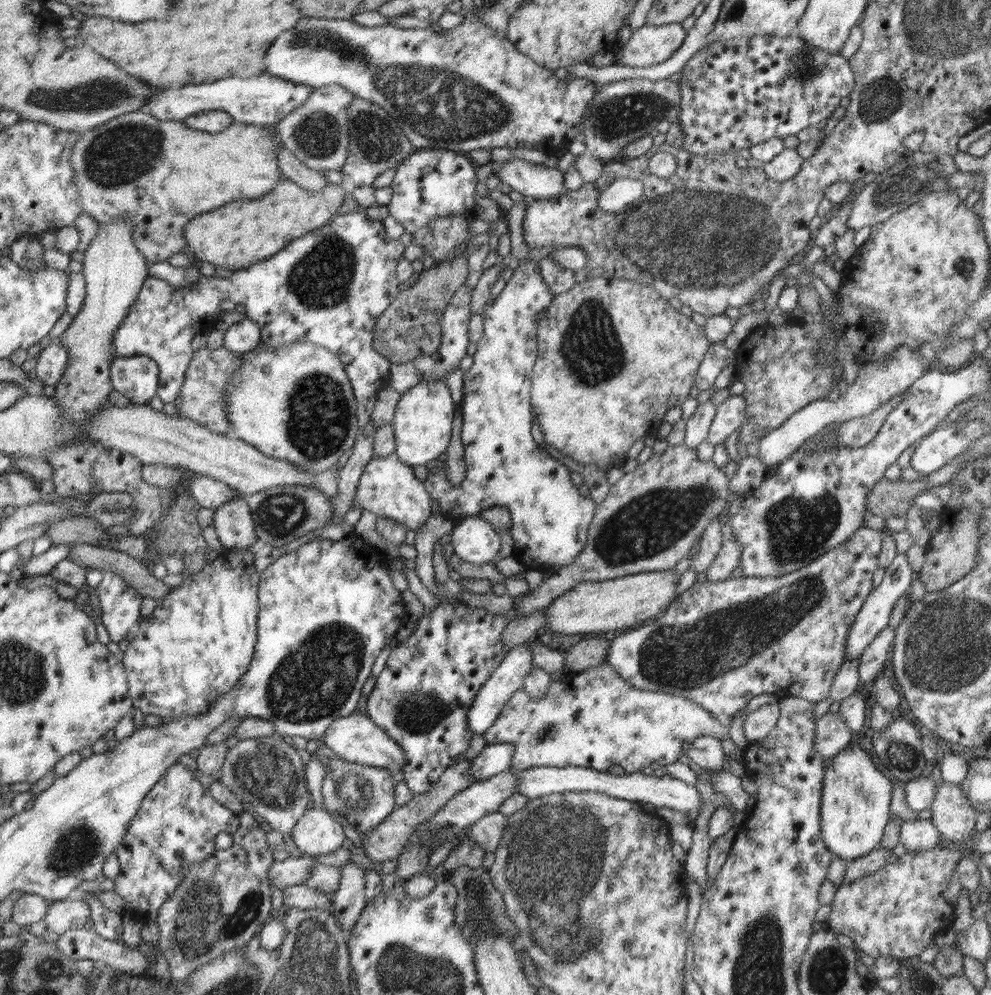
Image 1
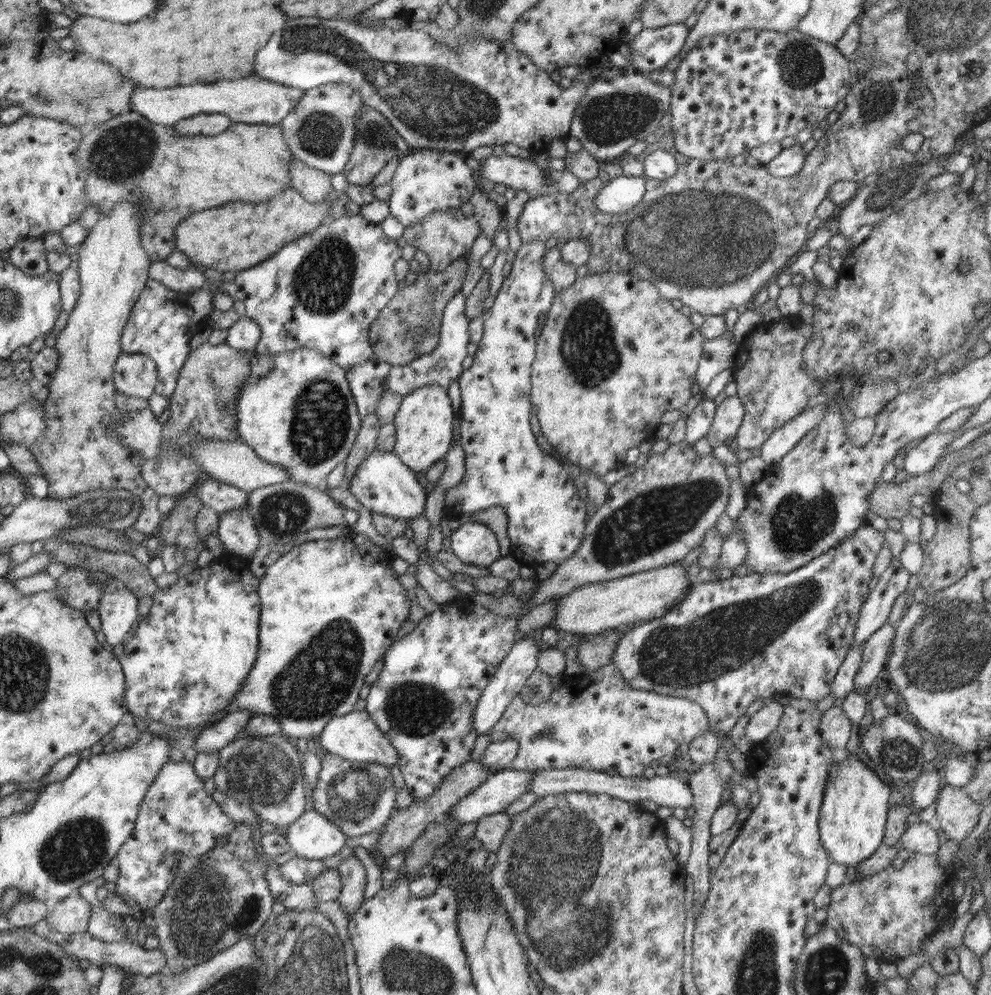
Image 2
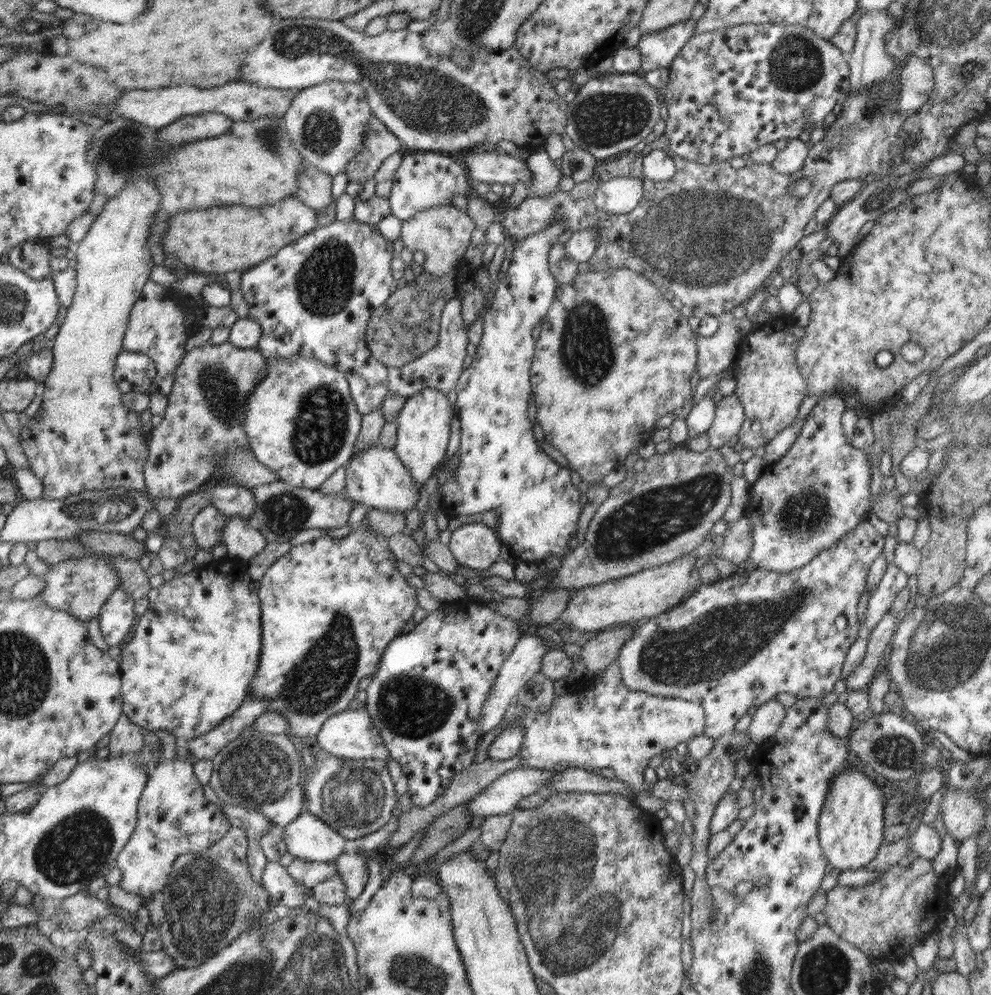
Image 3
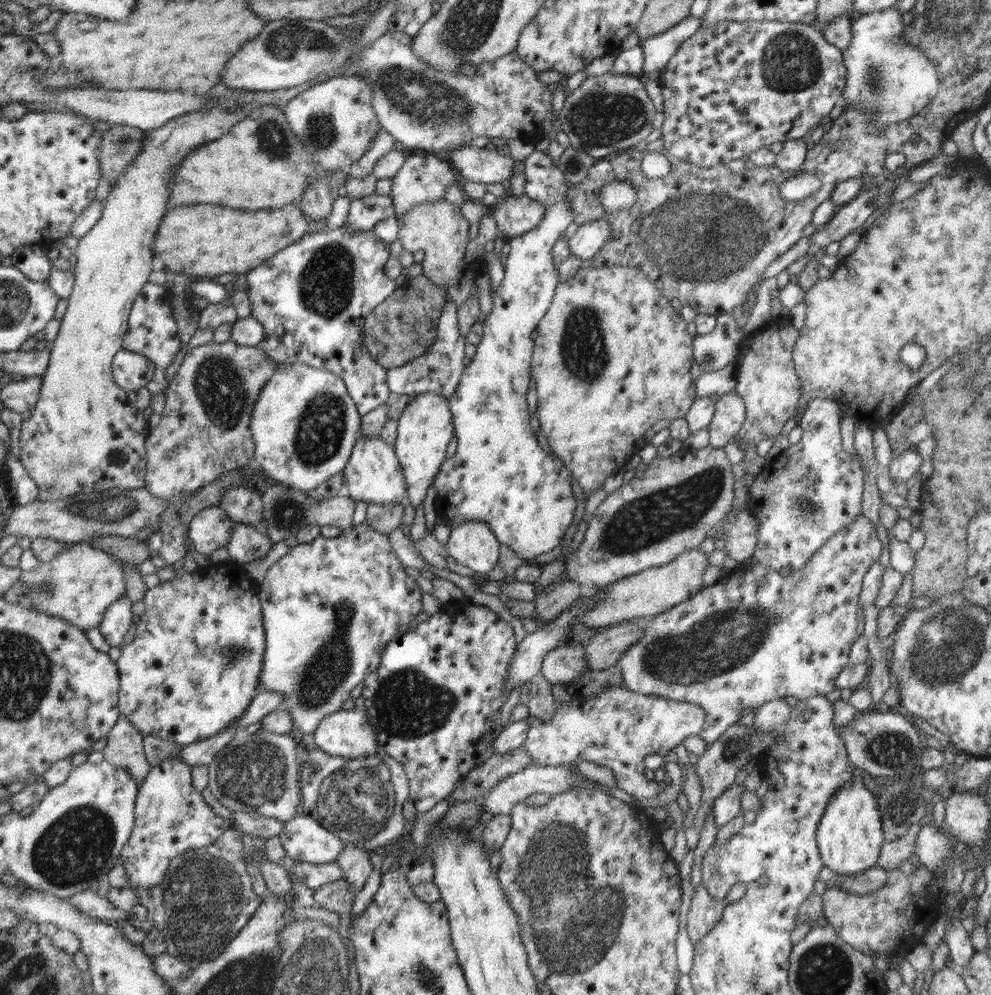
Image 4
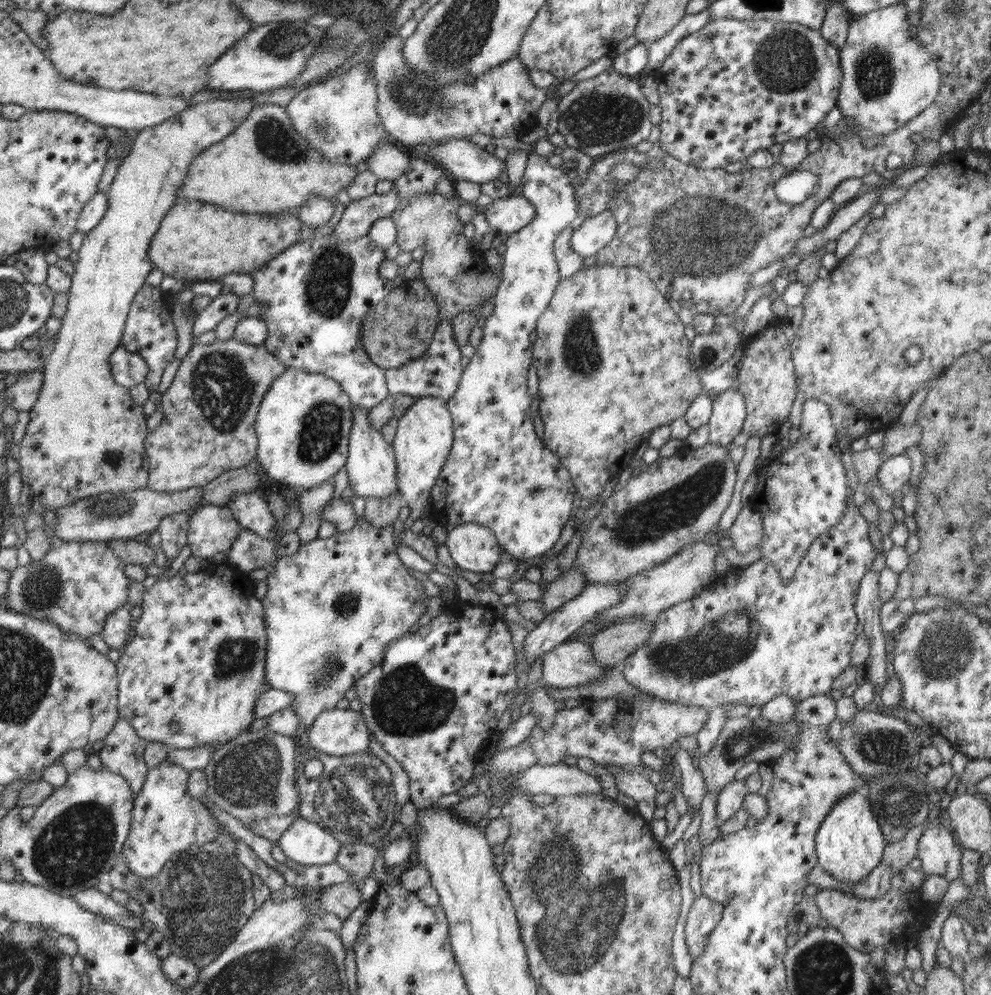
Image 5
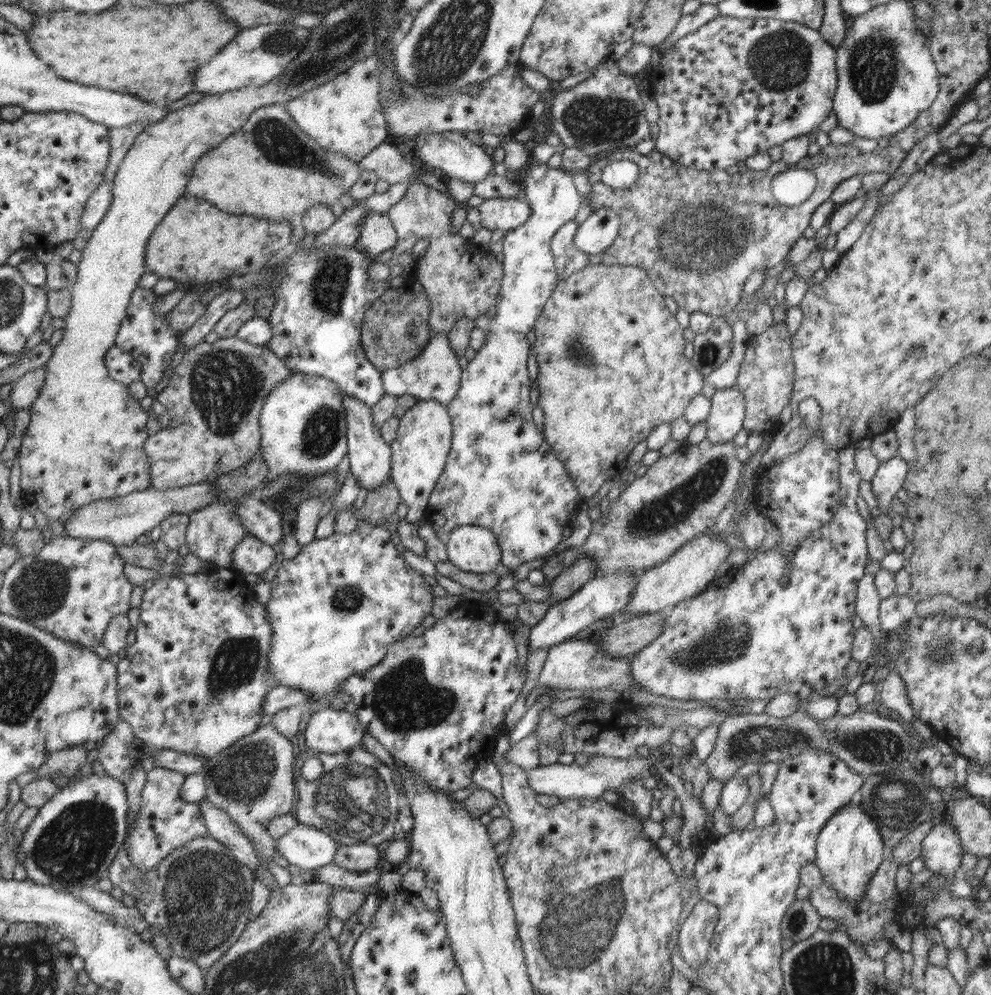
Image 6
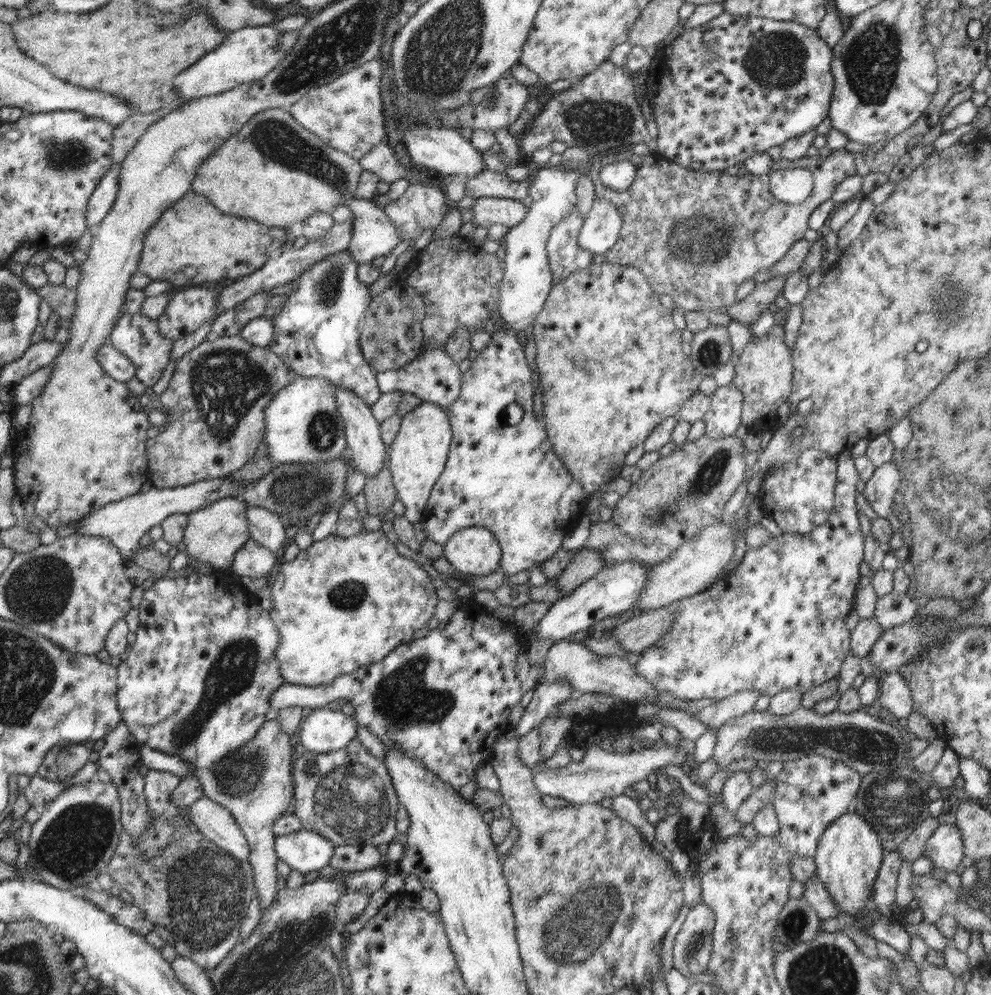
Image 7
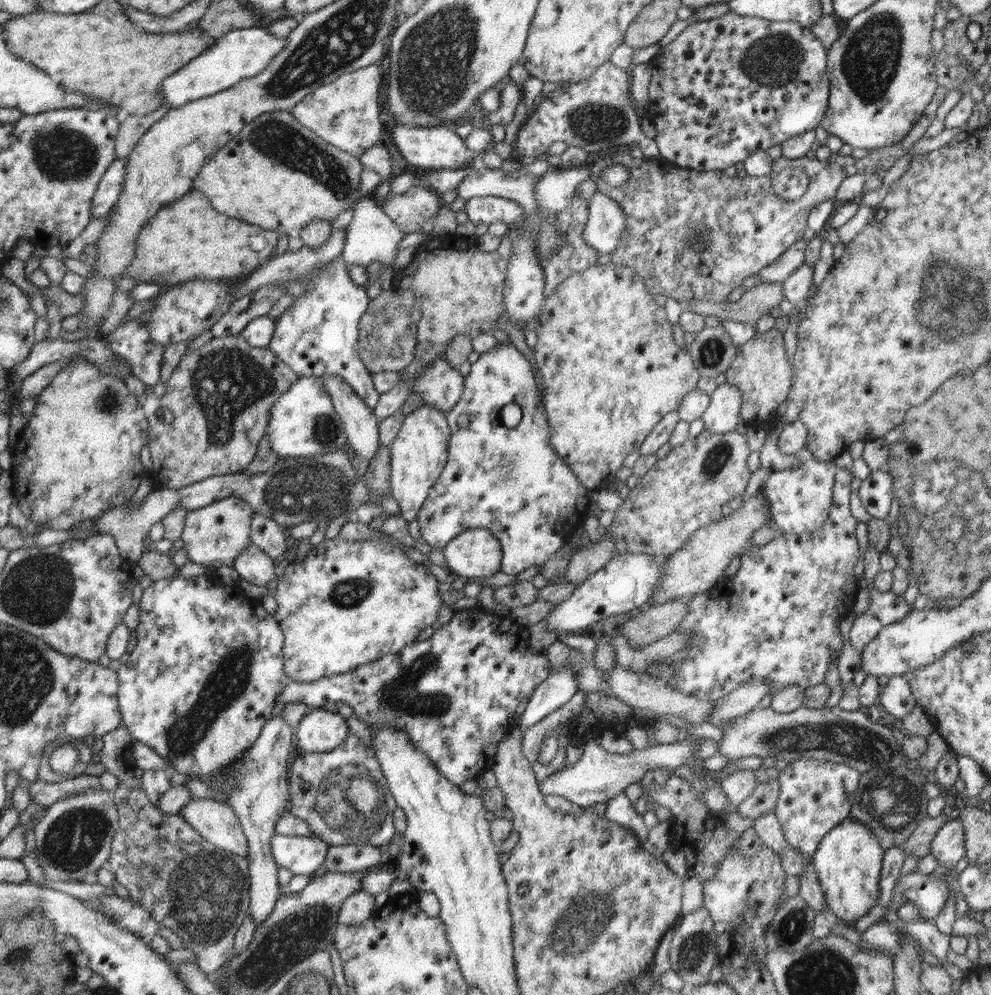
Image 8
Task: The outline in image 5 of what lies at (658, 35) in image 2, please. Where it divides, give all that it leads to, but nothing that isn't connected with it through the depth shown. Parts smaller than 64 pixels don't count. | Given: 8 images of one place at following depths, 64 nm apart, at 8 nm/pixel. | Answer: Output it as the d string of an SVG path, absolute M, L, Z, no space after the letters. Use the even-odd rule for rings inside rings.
M704 9L698 14L684 15L680 22L668 34L660 37L656 42L651 42L648 49L648 70L655 71L664 65L664 61L668 58L668 55L674 50L675 44L680 42L681 38L694 34L697 30L700 30L711 18L711 12Z

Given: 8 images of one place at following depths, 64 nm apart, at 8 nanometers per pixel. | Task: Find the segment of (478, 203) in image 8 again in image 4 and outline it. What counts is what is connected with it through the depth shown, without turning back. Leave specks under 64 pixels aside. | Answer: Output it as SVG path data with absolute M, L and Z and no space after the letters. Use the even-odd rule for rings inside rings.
M508 195L499 200L500 204L492 206L492 218L506 239L521 236L532 230L532 227L535 227L546 214L546 209L537 201L528 199L526 195L519 197Z

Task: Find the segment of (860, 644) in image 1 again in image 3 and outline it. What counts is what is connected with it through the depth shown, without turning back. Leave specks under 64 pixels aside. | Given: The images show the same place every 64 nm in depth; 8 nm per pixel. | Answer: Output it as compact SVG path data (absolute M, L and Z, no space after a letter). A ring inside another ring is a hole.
M894 563L888 564L883 578L870 594L865 621L860 622L863 631L872 632L876 628L876 624L884 618L884 614L891 610L896 596L906 588L908 580L909 576Z

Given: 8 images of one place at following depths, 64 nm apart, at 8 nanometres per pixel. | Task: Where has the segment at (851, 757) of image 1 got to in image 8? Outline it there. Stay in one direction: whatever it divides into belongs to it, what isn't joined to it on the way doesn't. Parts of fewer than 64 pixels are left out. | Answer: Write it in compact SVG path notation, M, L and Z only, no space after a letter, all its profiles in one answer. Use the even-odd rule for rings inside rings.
M849 816L832 828L832 831L820 841L818 850L812 855L812 865L819 880L827 910L832 912L840 923L853 926L851 922L868 914L879 903L879 880L885 853L886 851L880 846L880 841L872 835L870 828Z

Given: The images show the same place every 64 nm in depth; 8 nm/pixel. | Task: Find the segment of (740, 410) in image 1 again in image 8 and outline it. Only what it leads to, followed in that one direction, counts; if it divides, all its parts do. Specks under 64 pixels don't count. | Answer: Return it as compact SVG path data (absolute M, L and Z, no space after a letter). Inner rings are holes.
M728 383L719 384L710 396L710 404L701 416L705 429L716 434L724 434L737 430L736 426L742 422L740 409L742 404L741 392Z

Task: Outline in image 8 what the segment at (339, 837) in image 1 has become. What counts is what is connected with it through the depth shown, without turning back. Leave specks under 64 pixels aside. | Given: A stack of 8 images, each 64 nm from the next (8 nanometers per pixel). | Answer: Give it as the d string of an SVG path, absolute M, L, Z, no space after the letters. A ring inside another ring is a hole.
M276 834L271 851L278 867L288 868L295 875L320 873L329 846L318 837L288 837Z

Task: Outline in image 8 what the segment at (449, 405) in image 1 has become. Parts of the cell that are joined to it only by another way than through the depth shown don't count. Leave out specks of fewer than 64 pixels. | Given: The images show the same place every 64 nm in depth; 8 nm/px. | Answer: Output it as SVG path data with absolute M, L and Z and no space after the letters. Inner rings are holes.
M424 404L405 415L401 429L389 446L391 496L398 501L399 515L408 522L417 520L422 503L443 471L450 435L445 412Z

